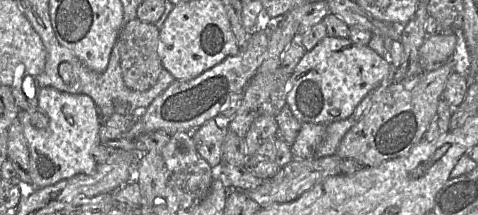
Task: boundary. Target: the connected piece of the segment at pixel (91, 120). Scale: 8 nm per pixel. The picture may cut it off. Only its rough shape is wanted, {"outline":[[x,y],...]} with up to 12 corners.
{"outline":[[41,87],[17,117],[31,189],[98,166],[104,124],[85,94]]}

